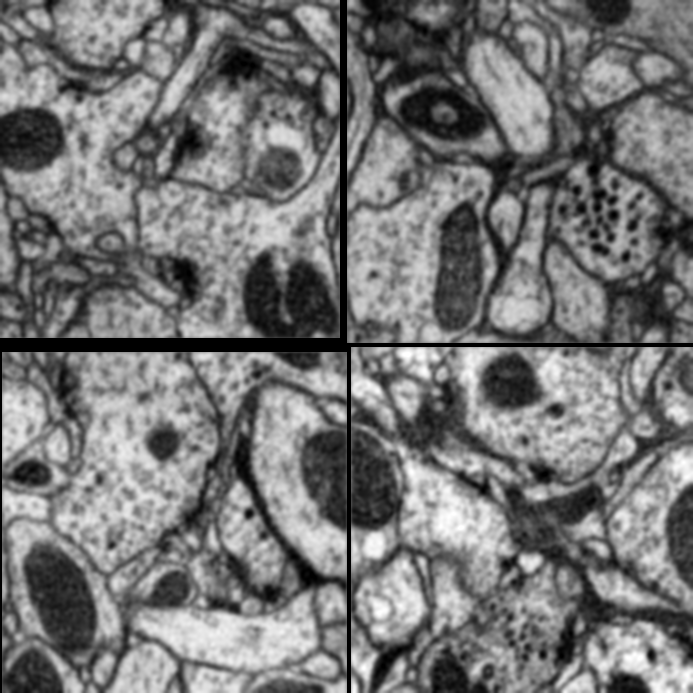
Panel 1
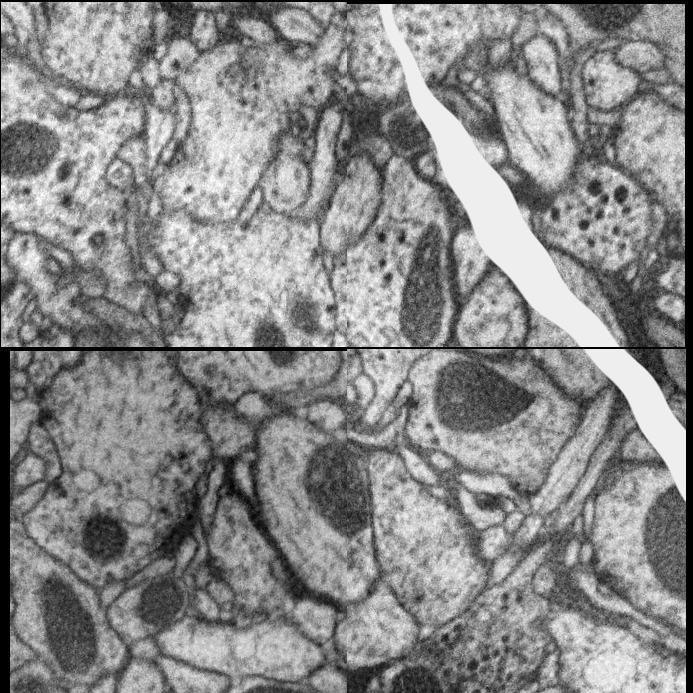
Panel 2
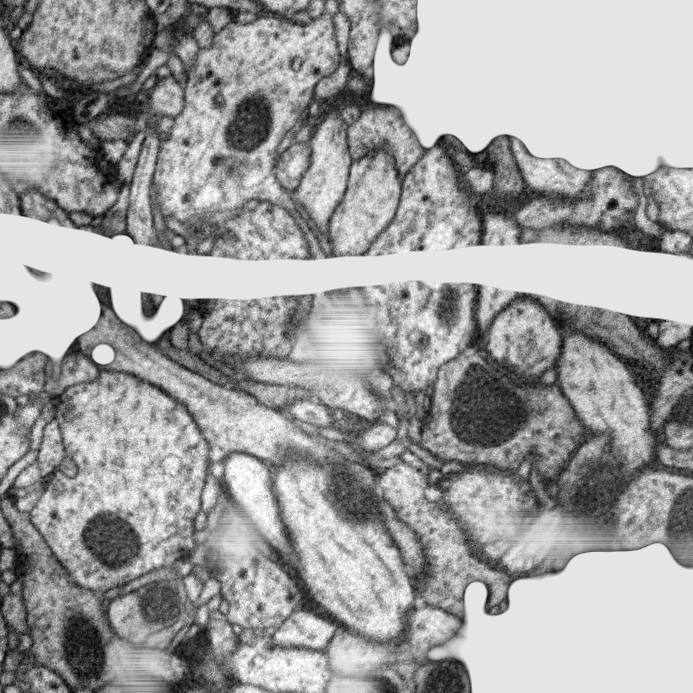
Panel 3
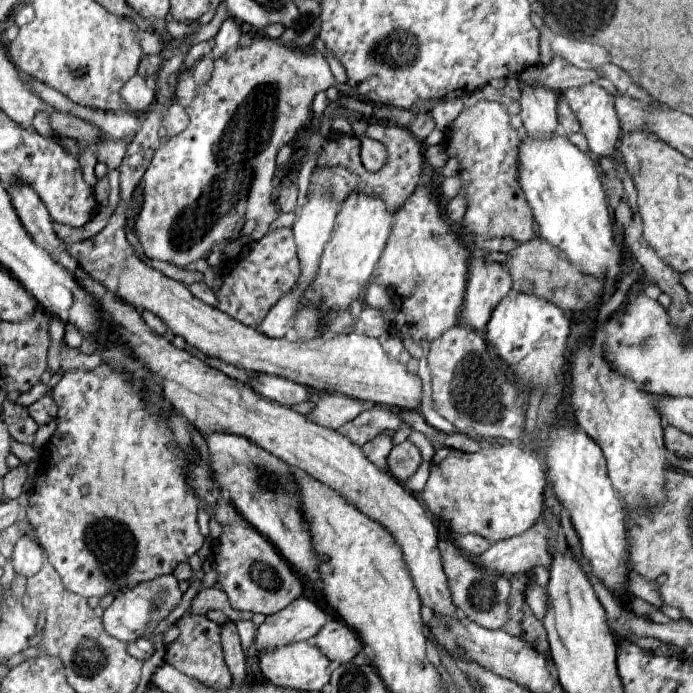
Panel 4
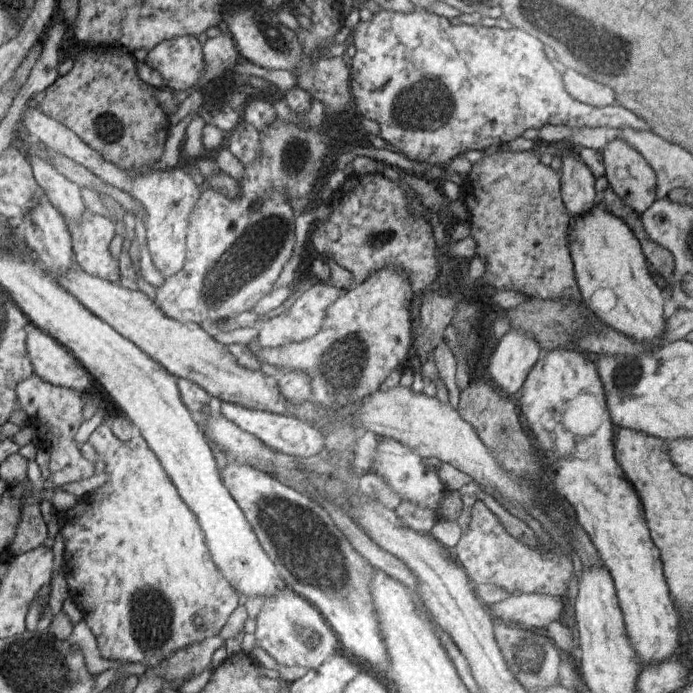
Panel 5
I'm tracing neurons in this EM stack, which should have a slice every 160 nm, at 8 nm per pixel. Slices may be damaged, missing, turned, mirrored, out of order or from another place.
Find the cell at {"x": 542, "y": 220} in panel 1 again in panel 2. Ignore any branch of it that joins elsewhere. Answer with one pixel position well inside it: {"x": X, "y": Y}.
{"x": 492, "y": 324}

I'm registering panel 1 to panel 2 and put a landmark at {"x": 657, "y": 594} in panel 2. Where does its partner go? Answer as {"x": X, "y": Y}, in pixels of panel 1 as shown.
{"x": 678, "y": 586}

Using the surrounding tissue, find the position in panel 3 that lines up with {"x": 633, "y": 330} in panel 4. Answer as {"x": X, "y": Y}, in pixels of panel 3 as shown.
{"x": 631, "y": 355}

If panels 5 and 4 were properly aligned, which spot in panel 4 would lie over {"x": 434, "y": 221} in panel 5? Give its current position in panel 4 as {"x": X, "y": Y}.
{"x": 399, "y": 170}

